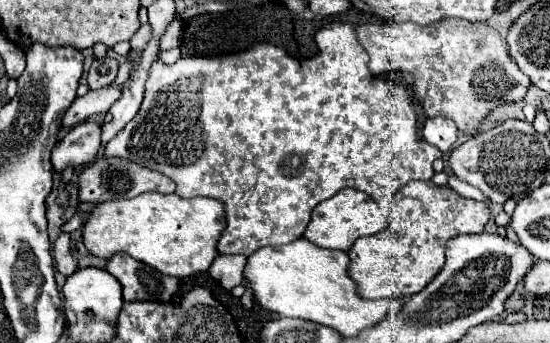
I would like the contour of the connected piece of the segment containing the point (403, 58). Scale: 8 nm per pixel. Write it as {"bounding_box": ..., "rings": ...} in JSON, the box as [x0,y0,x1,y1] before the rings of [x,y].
{"bounding_box":[357,18,531,136],"rings":[[[445,18],[437,24],[421,26],[421,24],[361,24],[357,26],[357,36],[365,52],[369,54],[369,70],[379,76],[383,72],[411,72],[417,76],[415,92],[423,102],[423,110],[427,116],[445,116],[451,118],[457,128],[469,136],[475,136],[479,132],[479,126],[487,116],[501,104],[521,102],[527,94],[527,88],[531,80],[519,70],[515,60],[511,58],[507,44],[503,44],[503,38],[497,30],[483,22],[467,22],[461,18]]]}

